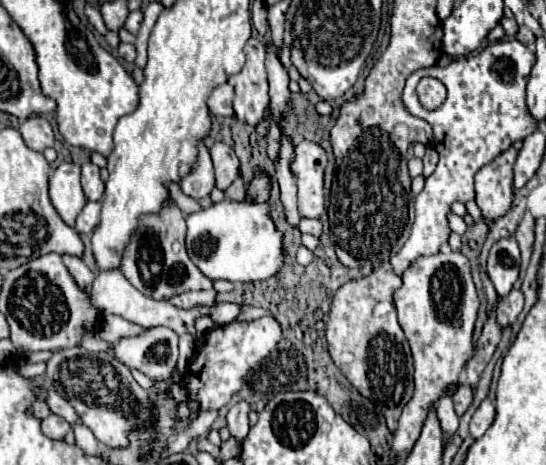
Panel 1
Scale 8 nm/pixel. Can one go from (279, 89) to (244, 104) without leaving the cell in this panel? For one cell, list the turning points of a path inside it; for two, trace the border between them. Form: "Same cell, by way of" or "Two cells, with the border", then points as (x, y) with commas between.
Two cells, with the border (264, 44), (266, 53), (265, 67), (268, 73), (269, 84), (268, 94), (270, 97), (270, 103), (268, 104), (268, 106)

